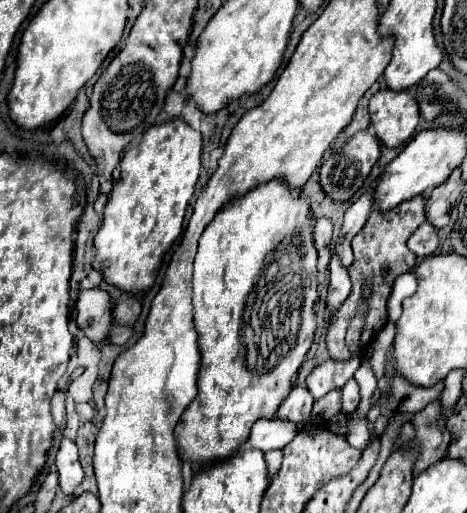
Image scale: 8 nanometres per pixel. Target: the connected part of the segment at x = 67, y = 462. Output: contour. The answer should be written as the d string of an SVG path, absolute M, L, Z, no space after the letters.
M63 438L57 458L55 458L55 466L59 472L59 488L65 494L73 494L81 480L83 480L83 470L79 464L79 456L77 456L77 446L73 440Z

